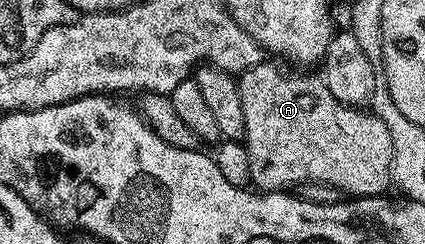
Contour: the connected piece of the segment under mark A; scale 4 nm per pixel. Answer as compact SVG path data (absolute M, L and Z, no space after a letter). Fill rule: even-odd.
M263 63L244 71L237 78L240 103L244 103L244 144L250 156L253 188L258 191L286 191L306 181L320 181L334 185L346 195L372 197L385 194L392 185L393 167L393 141L385 123L373 111L340 103L340 99L328 91L321 76L314 74L313 77L310 71L282 68L286 69Z

